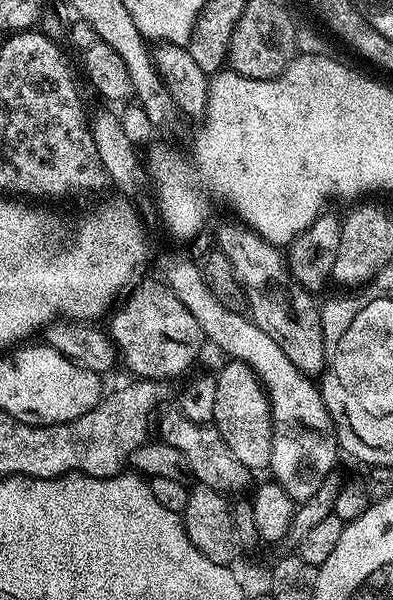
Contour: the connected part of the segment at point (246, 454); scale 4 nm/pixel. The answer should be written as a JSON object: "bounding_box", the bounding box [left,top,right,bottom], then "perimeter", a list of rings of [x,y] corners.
{"bounding_box":[213,359,273,471],"perimeter":[[[232,359],[215,373],[215,415],[213,428],[223,435],[223,443],[231,447],[231,455],[243,463],[250,471],[269,469],[271,459],[271,439],[273,438],[273,416],[269,410],[269,398],[251,367]]]}

